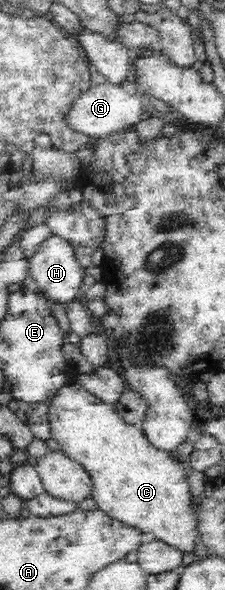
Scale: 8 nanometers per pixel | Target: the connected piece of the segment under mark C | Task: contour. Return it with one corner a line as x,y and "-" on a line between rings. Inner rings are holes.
77,382
62,386
48,401
51,438
54,438
61,451
71,460
79,462
91,475
93,490
91,496
97,508
124,525
138,530
144,539
155,539
163,545
175,548
181,554
194,554
197,542
201,541
199,533
200,499
195,500
191,494
189,475
192,467
179,462
171,451
161,450
143,433
141,425
128,423
114,410
112,405
105,404
100,398
85,390

